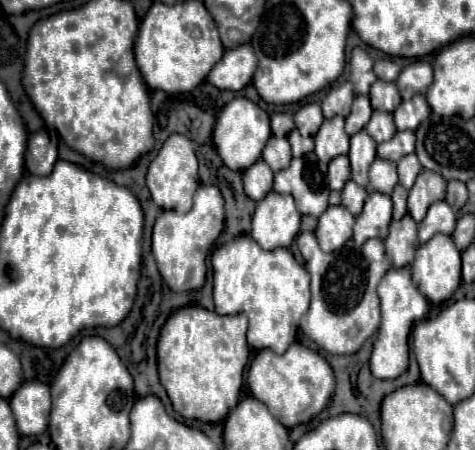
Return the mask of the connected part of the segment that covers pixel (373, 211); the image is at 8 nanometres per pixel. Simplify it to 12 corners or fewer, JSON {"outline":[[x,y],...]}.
{"outline":[[372,191],[356,217],[354,243],[384,239],[392,221],[390,195]]}

